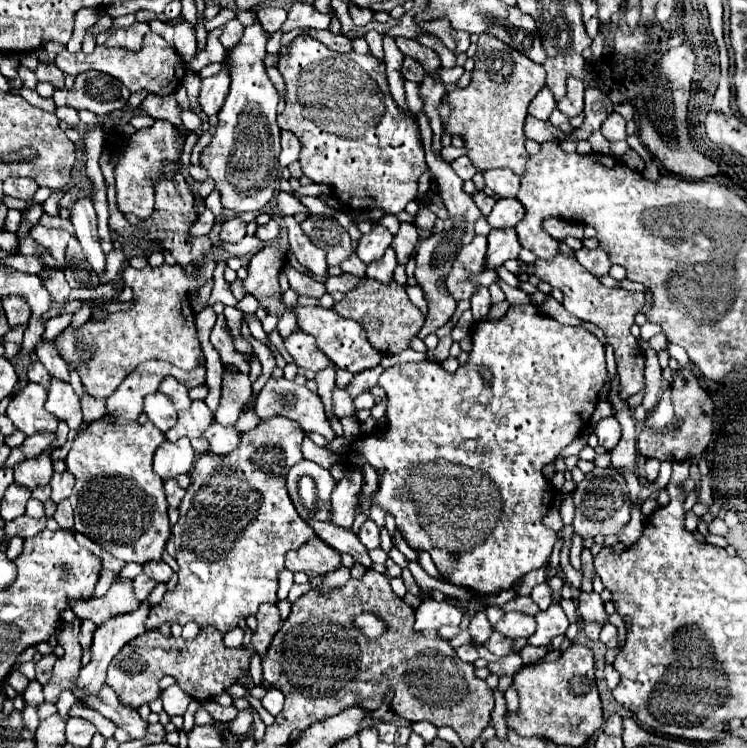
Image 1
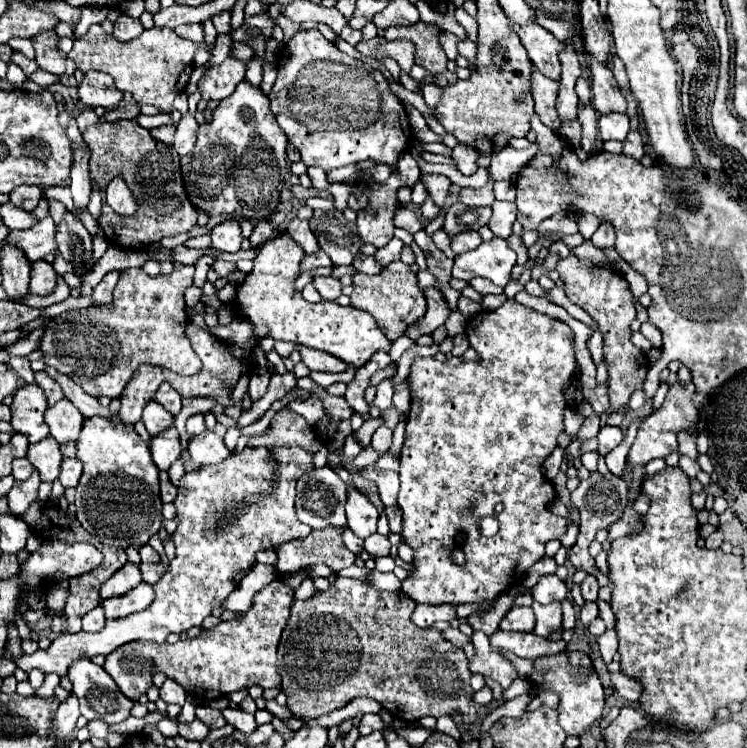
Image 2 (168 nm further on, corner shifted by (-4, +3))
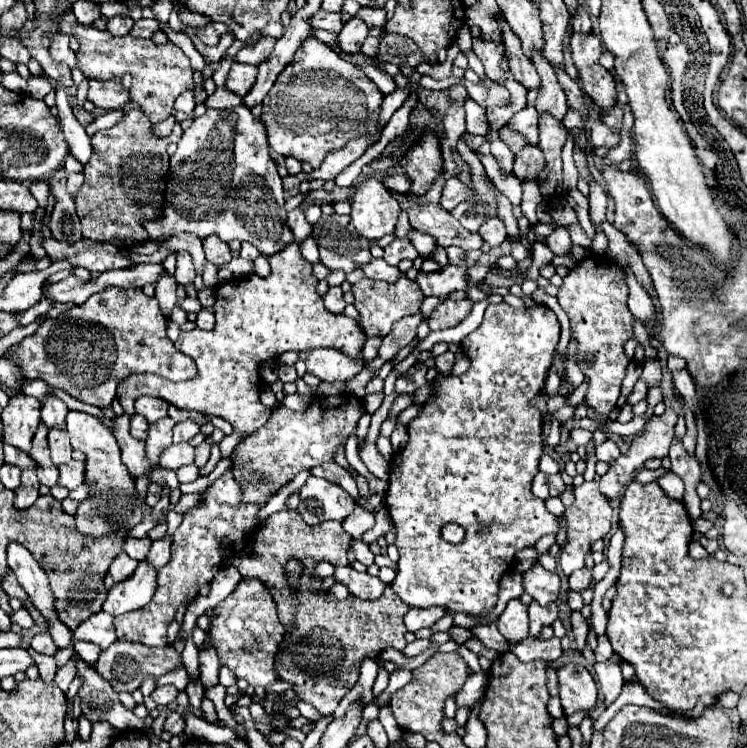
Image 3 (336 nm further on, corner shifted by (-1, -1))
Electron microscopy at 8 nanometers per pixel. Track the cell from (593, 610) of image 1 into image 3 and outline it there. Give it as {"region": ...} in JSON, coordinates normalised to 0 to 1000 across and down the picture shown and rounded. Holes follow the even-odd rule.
{"region":[[[782,758],[779,763],[768,763],[768,769],[763,769],[763,787],[782,790],[790,782],[790,774],[793,774],[793,763],[787,758]]]}

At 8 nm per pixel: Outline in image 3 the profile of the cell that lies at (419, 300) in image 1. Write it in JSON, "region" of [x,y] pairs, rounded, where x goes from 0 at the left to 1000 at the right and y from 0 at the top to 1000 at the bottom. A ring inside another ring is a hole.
{"region":[[[597,357],[592,362],[584,362],[584,365],[560,365],[560,370],[554,373],[565,392],[570,397],[597,397],[600,392],[605,389],[613,389],[613,386],[624,386],[627,376],[624,376],[624,360],[621,357]]]}

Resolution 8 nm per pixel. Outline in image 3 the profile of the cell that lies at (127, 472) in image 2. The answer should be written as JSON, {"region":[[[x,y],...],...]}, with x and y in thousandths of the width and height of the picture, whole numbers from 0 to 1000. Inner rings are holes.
{"region":[[[94,547],[88,555],[91,582],[99,600],[115,608],[115,646],[120,648],[120,664],[107,672],[102,689],[102,705],[112,715],[139,718],[163,705],[182,705],[190,697],[190,670],[182,667],[179,638],[169,630],[169,622],[161,616],[161,598],[150,582],[150,576],[137,568],[131,560],[112,549]]]}

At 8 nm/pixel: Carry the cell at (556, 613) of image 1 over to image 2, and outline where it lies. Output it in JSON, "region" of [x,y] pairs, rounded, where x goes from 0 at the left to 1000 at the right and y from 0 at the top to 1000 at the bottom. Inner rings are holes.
{"region":[[[716,803],[711,811],[714,811],[716,828],[719,828],[719,836],[714,841],[716,849],[735,852],[738,846],[754,841],[754,817],[751,817],[748,803],[740,803],[735,809],[724,809],[724,806]]]}

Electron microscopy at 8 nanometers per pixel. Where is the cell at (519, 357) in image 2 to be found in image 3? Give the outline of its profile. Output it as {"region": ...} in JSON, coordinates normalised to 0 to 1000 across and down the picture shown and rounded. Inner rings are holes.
{"region":[[[677,405],[653,408],[645,434],[618,453],[629,493],[616,504],[584,504],[586,528],[576,531],[562,555],[546,566],[546,592],[525,614],[517,680],[533,710],[530,731],[535,739],[525,787],[549,811],[589,809],[629,825],[651,825],[667,803],[667,777],[685,758],[688,742],[701,731],[715,731],[726,715],[747,713],[747,691],[710,656],[712,640],[720,632],[728,587],[726,555],[710,536],[728,517],[747,451],[750,432],[731,410],[691,413]],[[594,699],[613,699],[624,710],[621,723],[613,729],[597,726],[589,718]]]}

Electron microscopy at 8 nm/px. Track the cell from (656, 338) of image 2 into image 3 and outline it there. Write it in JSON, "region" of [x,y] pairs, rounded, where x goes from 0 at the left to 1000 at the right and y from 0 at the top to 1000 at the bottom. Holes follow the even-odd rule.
{"region":[[[873,483],[862,488],[862,499],[859,499],[859,509],[867,515],[867,520],[881,517],[886,512],[886,499],[884,499],[884,485]]]}

